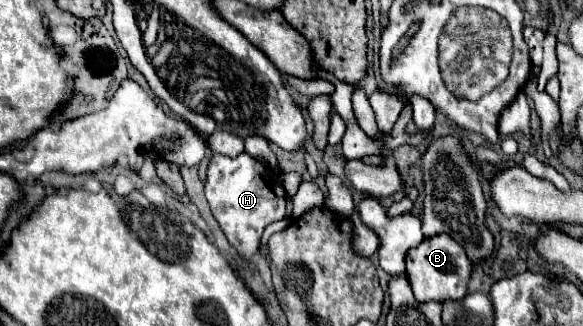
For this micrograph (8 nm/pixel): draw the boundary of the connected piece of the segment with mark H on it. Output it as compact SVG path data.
M242 152L238 158L228 158L222 154L212 154L208 172L206 172L206 200L214 218L218 220L222 232L226 234L228 242L238 250L240 258L250 260L260 246L260 236L264 228L276 220L284 218L286 210L286 190L282 188L282 180L276 174L274 190L266 180L268 168L252 158L250 154Z

